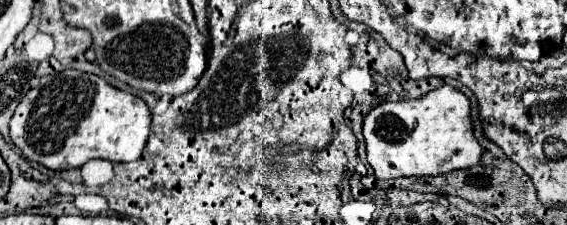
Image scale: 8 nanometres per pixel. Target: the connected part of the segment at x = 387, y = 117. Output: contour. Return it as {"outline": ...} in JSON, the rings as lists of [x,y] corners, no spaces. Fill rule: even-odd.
{"outline":[[[443,85],[421,99],[381,103],[363,121],[367,161],[377,179],[433,177],[469,169],[481,161],[483,147],[475,139],[471,103],[455,87]]]}

